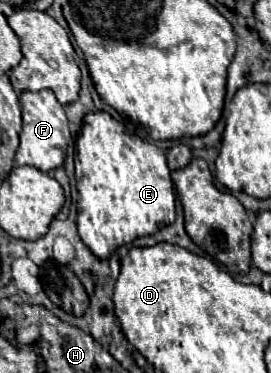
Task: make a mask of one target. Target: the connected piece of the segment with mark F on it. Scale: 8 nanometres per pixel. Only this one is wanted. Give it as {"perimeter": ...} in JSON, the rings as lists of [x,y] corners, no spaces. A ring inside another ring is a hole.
{"perimeter":[[[50,89],[42,91],[24,91],[20,93],[20,107],[22,107],[22,133],[20,133],[20,147],[16,151],[16,165],[30,165],[44,173],[54,171],[64,163],[66,147],[70,141],[69,121],[66,119],[64,107],[56,101]]]}

